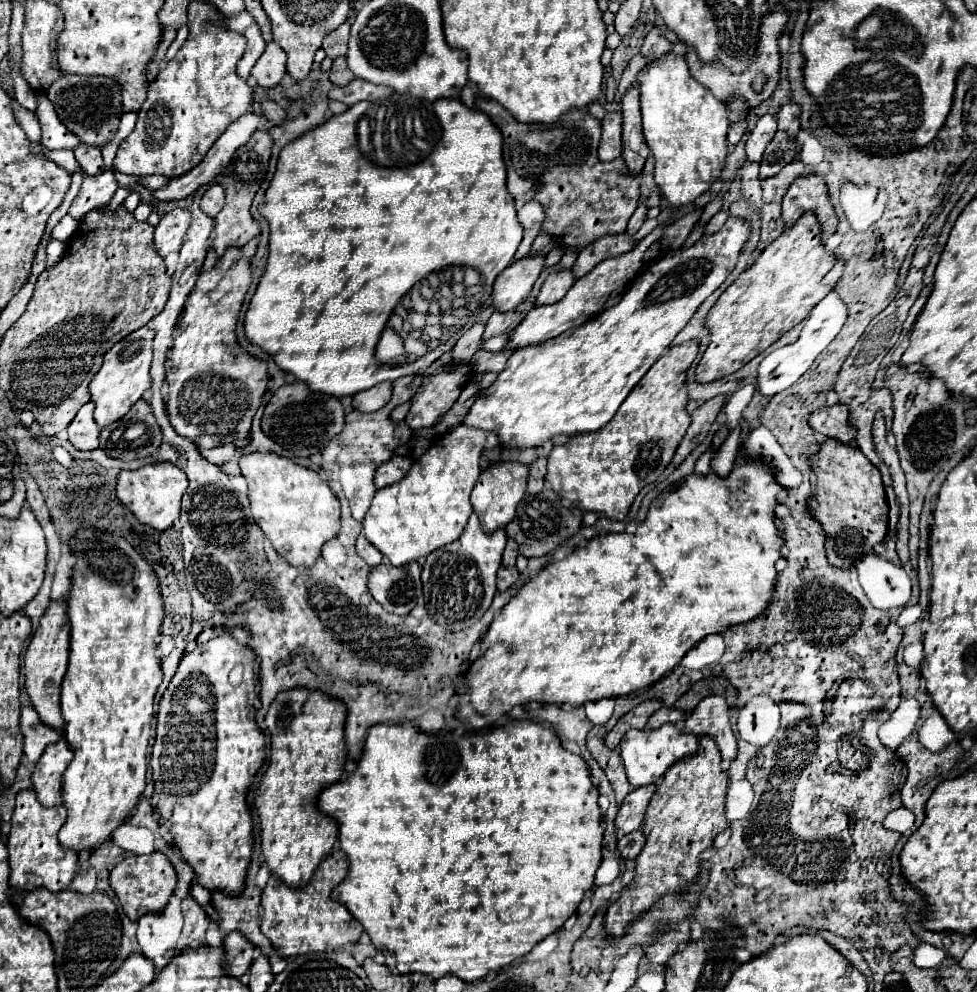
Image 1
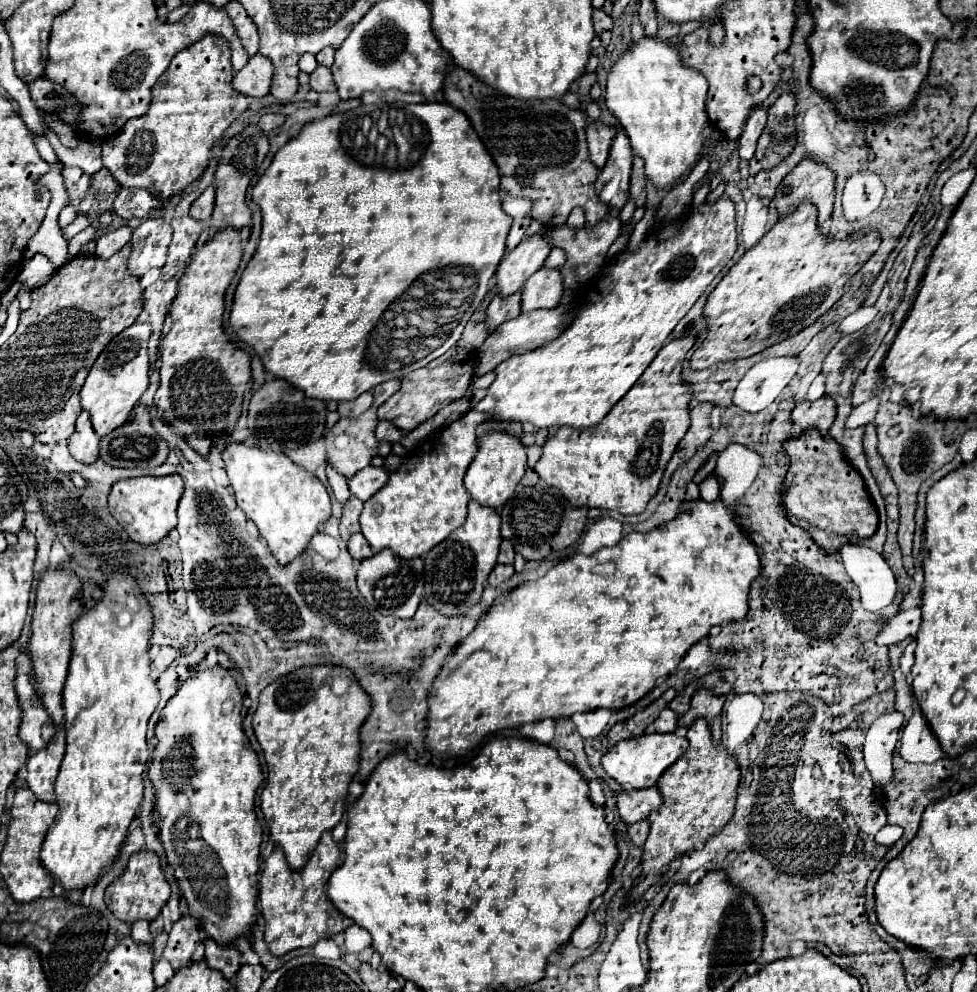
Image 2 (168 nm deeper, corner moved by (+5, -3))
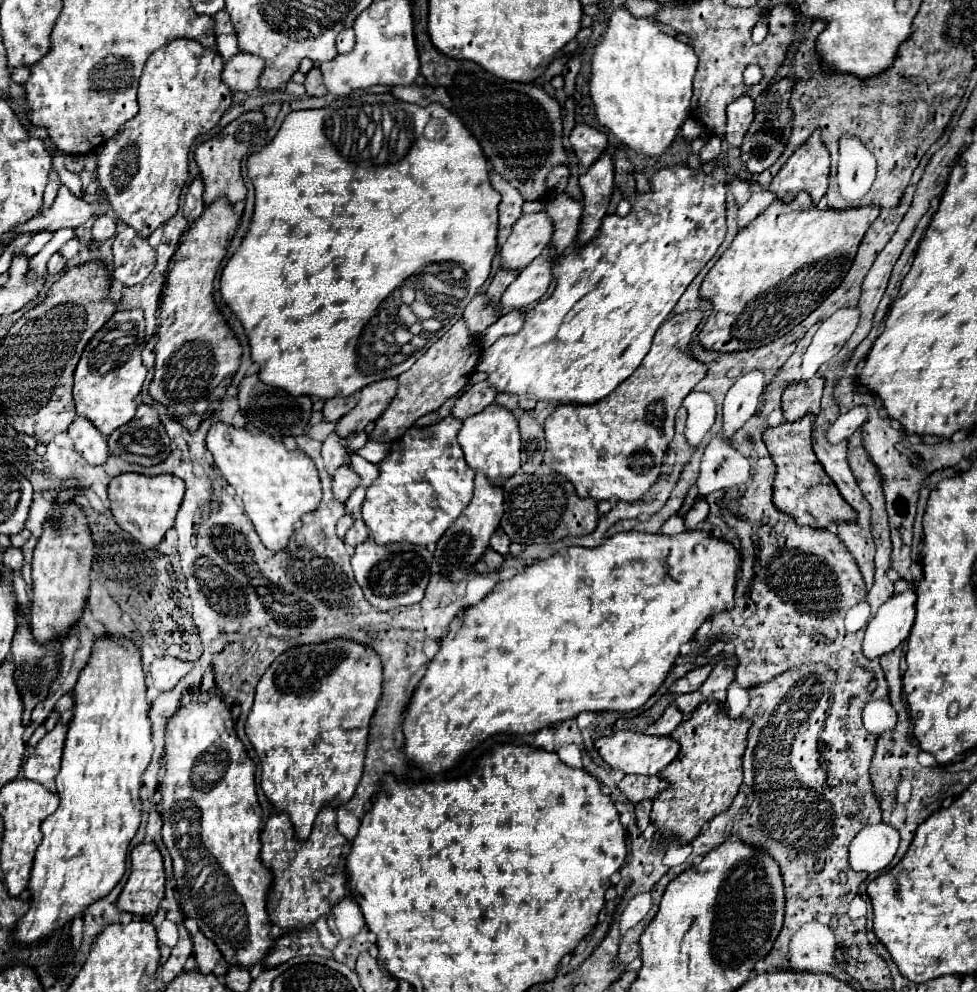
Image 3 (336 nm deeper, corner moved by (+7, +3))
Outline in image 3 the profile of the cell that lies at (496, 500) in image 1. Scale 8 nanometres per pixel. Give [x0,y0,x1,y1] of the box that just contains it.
[457,402,521,484]

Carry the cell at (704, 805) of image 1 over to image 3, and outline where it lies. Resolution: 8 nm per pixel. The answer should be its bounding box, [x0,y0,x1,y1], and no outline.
[651,700,751,844]

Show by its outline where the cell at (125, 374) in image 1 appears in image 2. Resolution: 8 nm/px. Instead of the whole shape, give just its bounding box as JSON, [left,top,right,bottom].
[81,322,151,436]

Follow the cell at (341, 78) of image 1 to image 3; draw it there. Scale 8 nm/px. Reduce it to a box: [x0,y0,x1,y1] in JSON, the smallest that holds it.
[305,68,327,96]

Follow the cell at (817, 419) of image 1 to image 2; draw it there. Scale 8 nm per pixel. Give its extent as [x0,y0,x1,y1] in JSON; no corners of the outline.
[791,396,837,436]

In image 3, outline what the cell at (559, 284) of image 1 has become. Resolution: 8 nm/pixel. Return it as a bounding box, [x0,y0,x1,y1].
[501,254,551,314]

